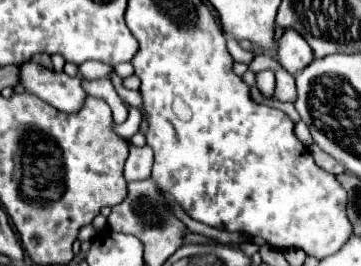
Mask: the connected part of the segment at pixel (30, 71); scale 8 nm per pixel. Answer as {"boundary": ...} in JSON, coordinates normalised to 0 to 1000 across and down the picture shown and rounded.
{"boundary":[[[64,233],[53,248],[53,316],[80,353],[97,353],[119,383],[175,421],[219,414],[241,361],[213,286],[202,293],[180,271],[136,271],[97,233]]]}

